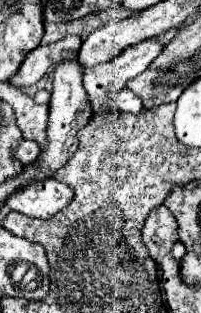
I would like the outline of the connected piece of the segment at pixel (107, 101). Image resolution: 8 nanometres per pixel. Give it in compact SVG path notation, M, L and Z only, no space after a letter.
M148 39L148 41L138 43L138 45L130 45L130 49L124 49L114 61L88 67L84 71L84 89L90 95L90 103L92 103L94 113L106 113L106 109L116 109L116 103L114 103L116 91L122 89L136 75L146 71L146 67L160 55L160 51L162 51L162 45L154 39Z

